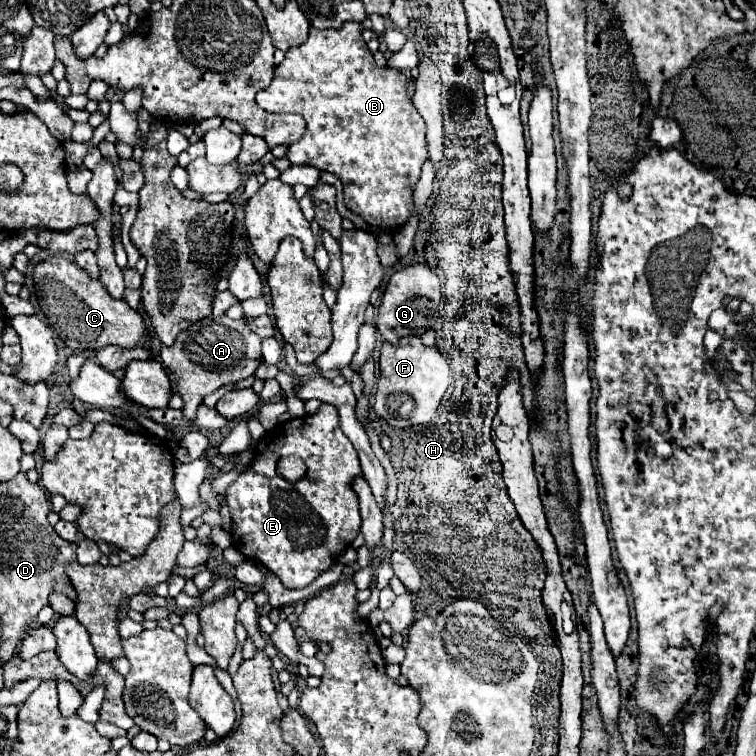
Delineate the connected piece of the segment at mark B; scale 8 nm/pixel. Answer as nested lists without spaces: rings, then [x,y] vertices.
[[[344,23],[344,27],[340,27],[340,29],[326,29],[326,31],[320,31],[320,29],[312,27],[306,43],[302,43],[300,47],[290,47],[286,51],[286,59],[276,67],[274,79],[272,79],[270,87],[256,95],[256,103],[264,111],[268,111],[268,113],[298,113],[298,115],[302,115],[306,119],[306,133],[304,133],[304,137],[300,141],[296,141],[292,147],[288,147],[288,155],[286,157],[290,159],[292,165],[312,165],[312,167],[316,167],[320,171],[334,173],[342,181],[342,185],[344,185],[344,195],[346,195],[344,203],[346,203],[346,207],[352,213],[360,215],[368,225],[376,225],[376,227],[382,227],[382,229],[398,229],[398,227],[402,227],[408,221],[408,217],[412,213],[412,207],[414,207],[414,203],[412,203],[412,189],[414,189],[414,185],[420,179],[422,163],[428,159],[426,125],[424,125],[422,115],[416,111],[416,107],[412,105],[412,101],[406,95],[406,87],[408,87],[406,75],[402,71],[398,71],[398,69],[378,67],[374,63],[372,51],[368,49],[366,41],[362,39],[362,29],[364,27],[360,23]]]

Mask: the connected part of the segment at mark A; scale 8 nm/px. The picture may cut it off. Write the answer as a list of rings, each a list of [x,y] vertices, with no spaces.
[[[226,315],[206,317],[196,321],[188,331],[182,331],[172,347],[162,347],[160,359],[170,371],[176,391],[184,397],[184,415],[194,417],[204,395],[214,393],[222,385],[234,385],[256,373],[262,363],[260,337],[252,333],[244,319],[234,321]]]

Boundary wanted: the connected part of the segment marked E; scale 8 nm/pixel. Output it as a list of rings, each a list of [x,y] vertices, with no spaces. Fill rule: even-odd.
[[[322,403],[320,409],[314,413],[314,415],[304,415],[304,417],[296,417],[296,419],[290,419],[286,423],[280,423],[272,429],[272,459],[262,459],[262,455],[254,455],[254,461],[252,465],[242,471],[238,475],[238,479],[228,487],[226,491],[226,503],[228,503],[228,509],[230,509],[230,515],[232,515],[232,545],[246,557],[246,559],[254,559],[254,561],[260,561],[264,567],[268,567],[274,575],[280,577],[280,581],[284,583],[284,587],[288,589],[302,589],[306,585],[310,585],[322,571],[326,571],[332,563],[338,561],[338,557],[344,553],[344,549],[354,541],[354,537],[358,535],[360,531],[360,511],[358,511],[358,499],[356,499],[356,491],[352,489],[352,481],[362,475],[362,467],[360,467],[360,461],[358,461],[358,455],[356,455],[356,449],[352,447],[352,443],[346,439],[346,435],[340,431],[340,417],[336,415],[336,407],[328,405],[328,403]],[[286,455],[298,455],[302,457],[302,461],[306,463],[306,475],[298,481],[288,481],[284,479],[280,473],[278,473],[278,461],[280,457],[286,457]]]

